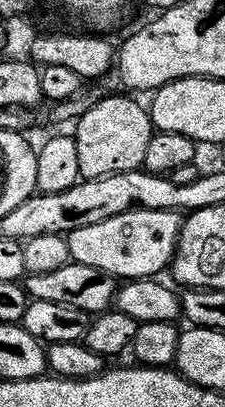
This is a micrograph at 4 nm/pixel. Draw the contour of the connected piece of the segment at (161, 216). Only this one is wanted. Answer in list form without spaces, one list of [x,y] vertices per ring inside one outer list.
[[[131,208],[130,211],[104,218],[94,225],[84,225],[69,233],[71,261],[96,266],[96,270],[104,270],[123,281],[157,277],[158,271],[161,268],[163,271],[174,256],[182,222],[183,217],[177,211]]]

